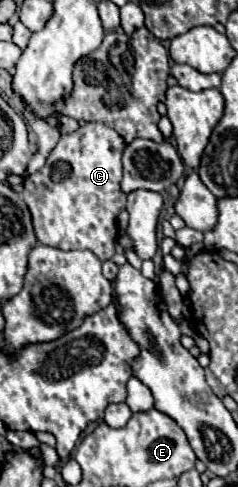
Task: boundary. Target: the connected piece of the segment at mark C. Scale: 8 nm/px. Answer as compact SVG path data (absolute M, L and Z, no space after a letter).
M86 123L78 131L70 135L62 135L54 151L50 153L46 165L32 173L24 181L22 189L22 199L26 201L30 213L32 213L32 223L36 231L36 239L42 245L56 247L62 251L70 249L88 249L102 261L110 259L114 255L114 241L118 237L116 229L116 215L120 209L126 205L126 195L120 191L120 177L122 177L122 151L124 151L124 141L122 137L106 127L104 123Z

